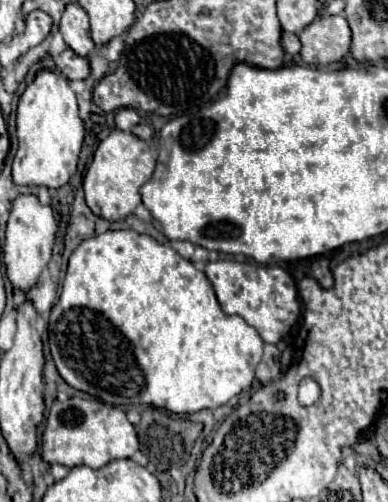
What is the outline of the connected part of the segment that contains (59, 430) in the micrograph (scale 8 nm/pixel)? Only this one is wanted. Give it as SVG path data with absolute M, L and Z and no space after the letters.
M72 397L70 401L54 401L46 427L42 431L42 459L48 465L88 465L92 469L104 467L112 459L130 459L138 451L138 437L134 425L126 419L126 413L118 407L106 405L98 399Z

